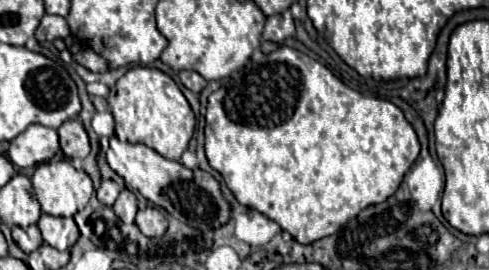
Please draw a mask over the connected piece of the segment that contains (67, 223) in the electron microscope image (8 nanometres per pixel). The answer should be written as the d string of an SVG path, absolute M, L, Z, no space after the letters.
M41 214L37 226L41 230L43 242L57 250L67 250L79 238L79 230L73 218L55 218L49 214Z

